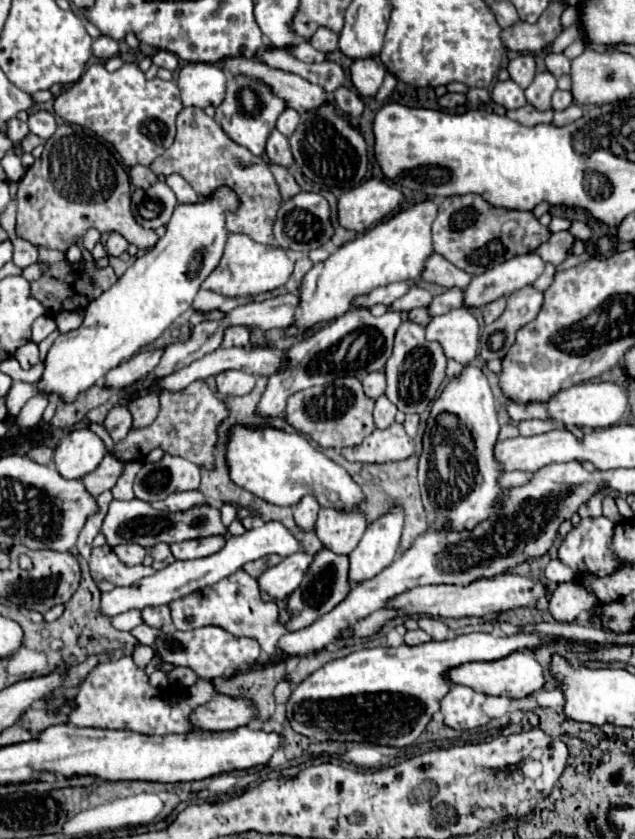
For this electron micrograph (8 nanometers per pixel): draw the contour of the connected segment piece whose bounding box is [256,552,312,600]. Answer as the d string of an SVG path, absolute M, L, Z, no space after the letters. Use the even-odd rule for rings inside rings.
M306 552L286 556L278 566L264 570L256 578L256 582L258 582L260 590L266 592L270 598L274 598L274 600L288 598L292 594L292 590L296 590L296 586L300 586L304 570L308 570L310 560L312 560L312 556Z

